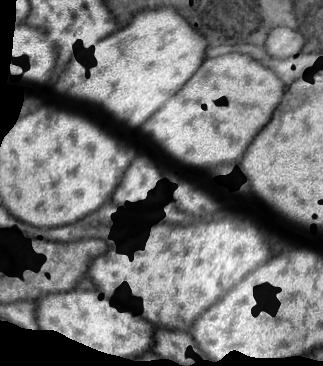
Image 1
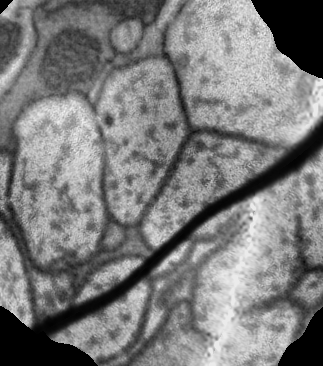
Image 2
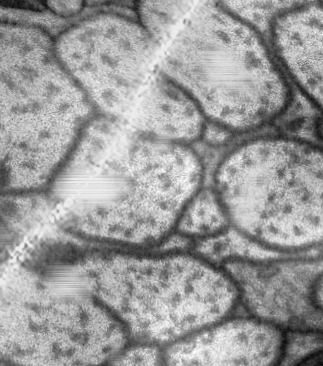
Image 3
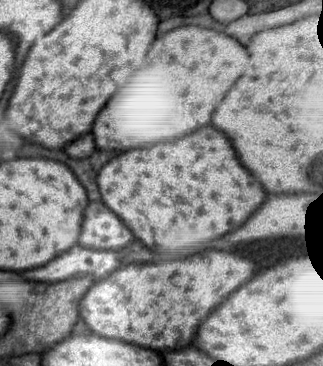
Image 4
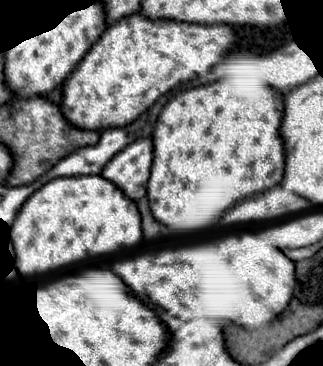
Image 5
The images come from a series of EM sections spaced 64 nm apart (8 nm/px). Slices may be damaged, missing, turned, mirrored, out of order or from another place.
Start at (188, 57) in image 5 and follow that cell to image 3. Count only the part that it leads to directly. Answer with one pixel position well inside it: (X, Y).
(159, 298)

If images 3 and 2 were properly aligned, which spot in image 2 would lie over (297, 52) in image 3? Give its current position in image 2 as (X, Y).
(0, 240)

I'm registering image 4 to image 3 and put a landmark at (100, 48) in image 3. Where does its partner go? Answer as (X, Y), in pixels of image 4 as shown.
(193, 61)

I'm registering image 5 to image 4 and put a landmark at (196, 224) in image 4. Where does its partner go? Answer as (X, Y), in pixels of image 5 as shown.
(203, 105)

